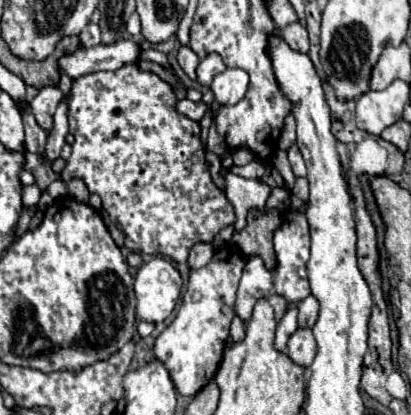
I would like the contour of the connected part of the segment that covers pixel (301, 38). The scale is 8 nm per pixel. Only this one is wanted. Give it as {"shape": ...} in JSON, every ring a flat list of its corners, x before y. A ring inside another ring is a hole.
{"shape":[[295,22,291,26,285,26,281,36,289,44,289,48,293,48,297,52,303,52,303,54,309,52,309,36,307,36,307,30,299,22]]}

